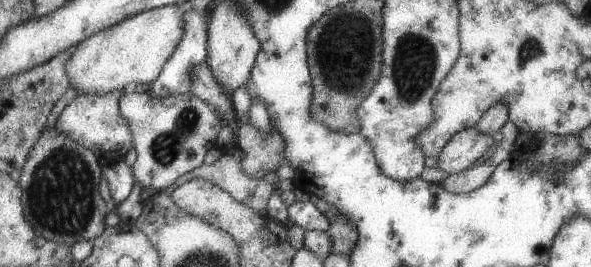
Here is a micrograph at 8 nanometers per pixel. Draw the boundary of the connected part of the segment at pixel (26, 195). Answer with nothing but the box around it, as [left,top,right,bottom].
[19,128,112,244]

